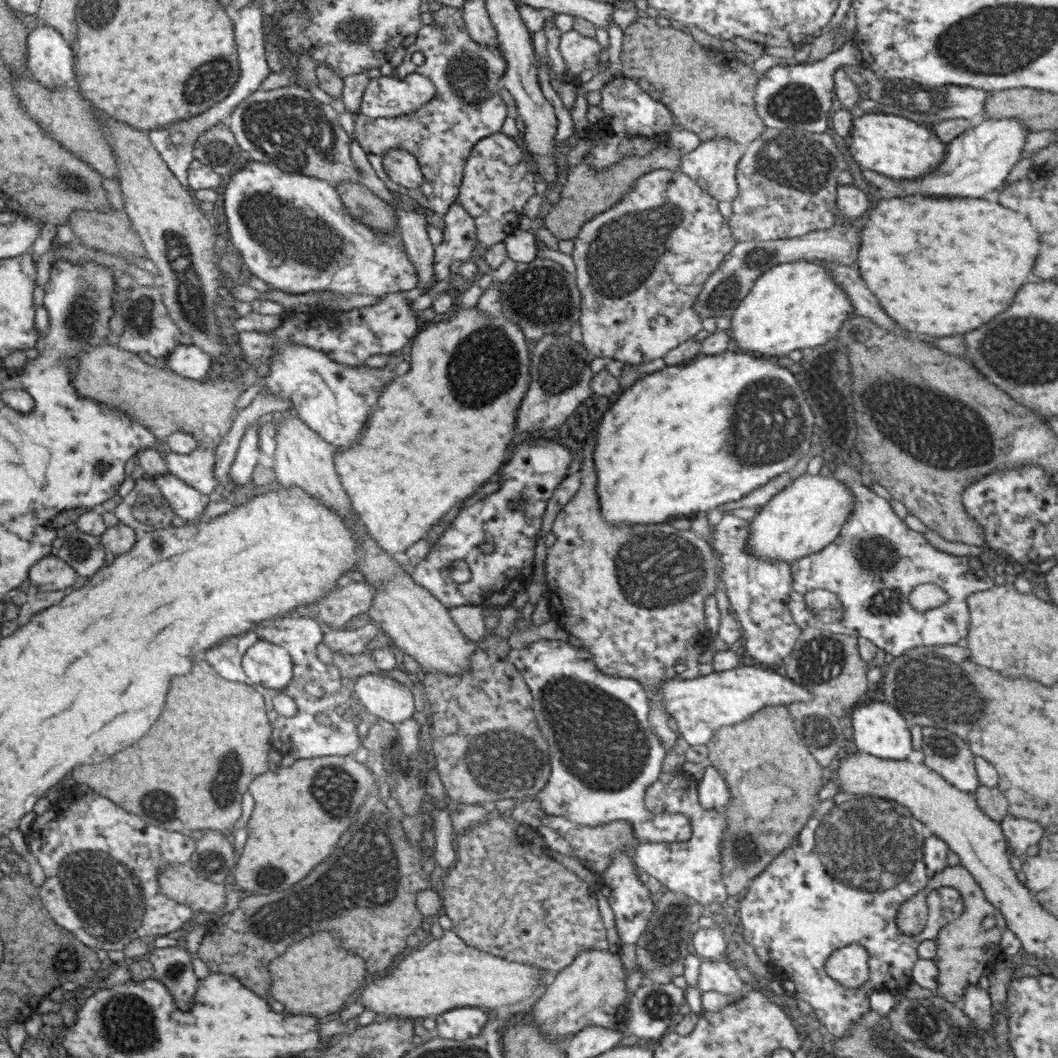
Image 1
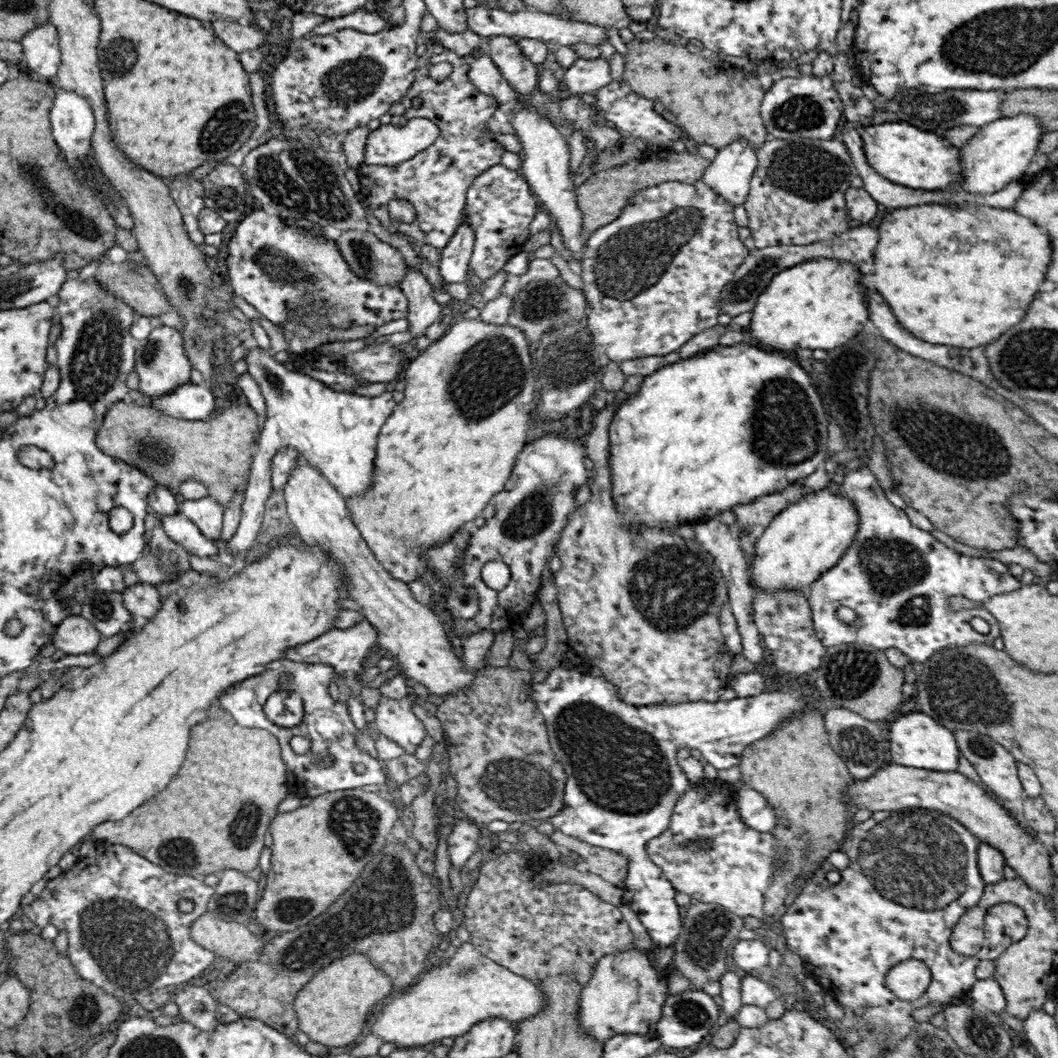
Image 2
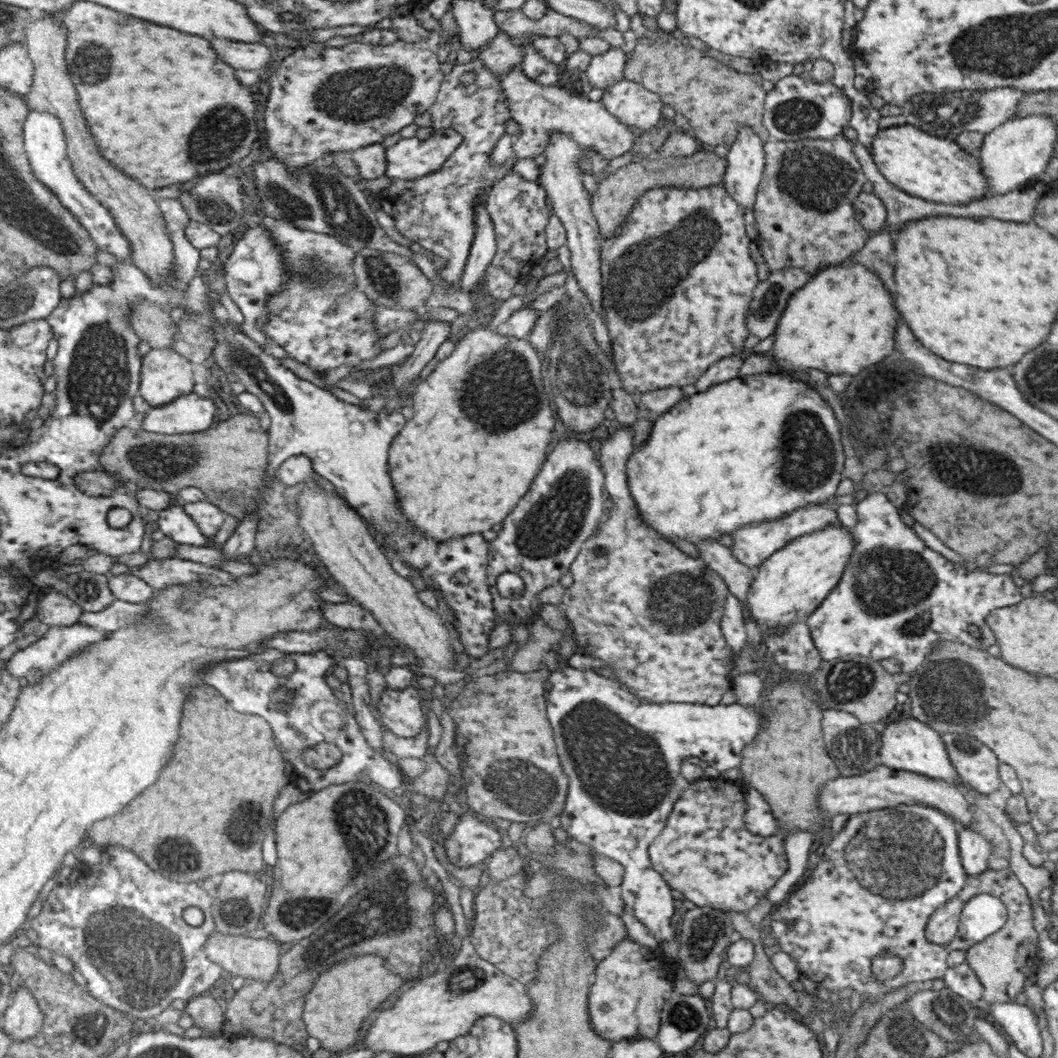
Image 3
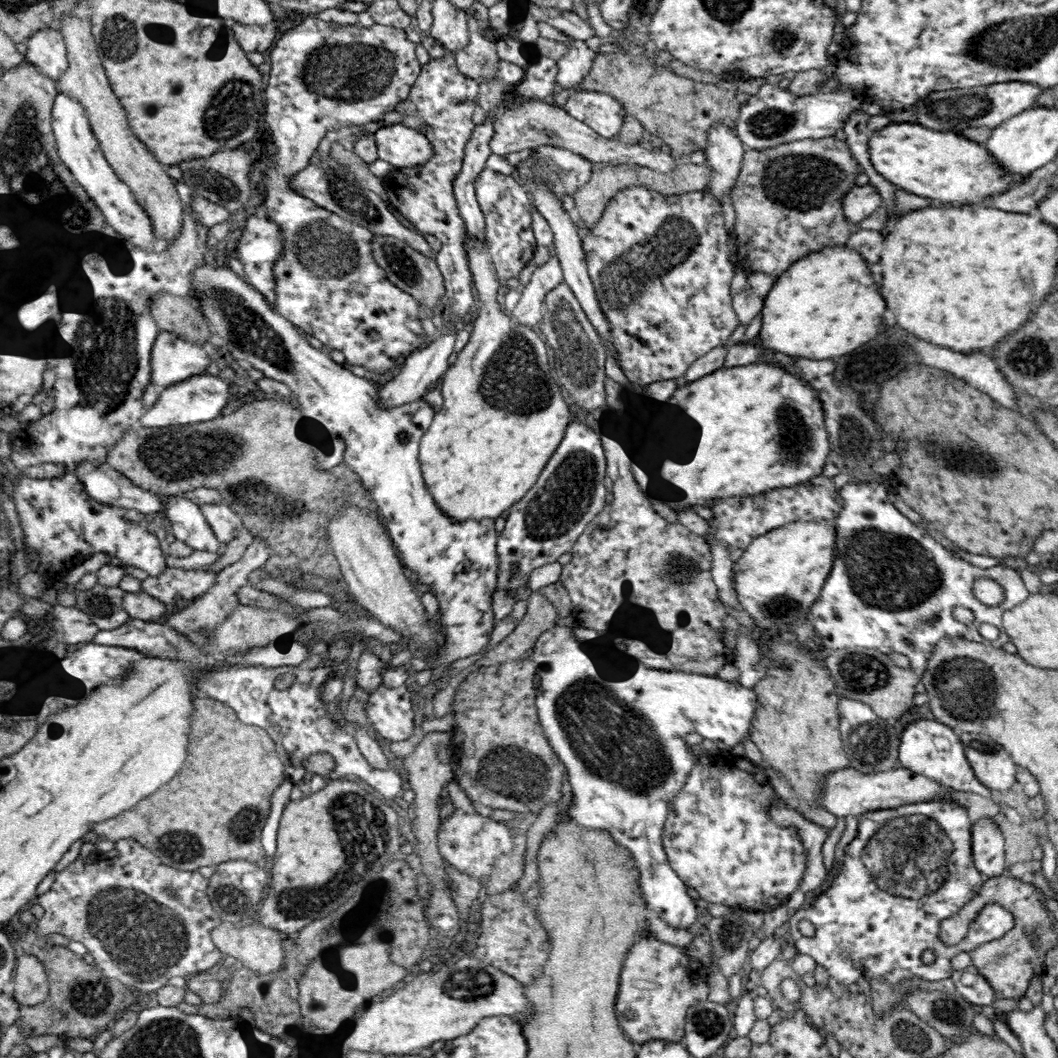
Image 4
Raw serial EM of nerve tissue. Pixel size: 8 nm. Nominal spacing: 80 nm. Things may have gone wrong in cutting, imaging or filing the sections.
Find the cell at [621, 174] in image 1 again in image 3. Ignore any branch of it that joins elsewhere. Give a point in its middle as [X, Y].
[613, 200]

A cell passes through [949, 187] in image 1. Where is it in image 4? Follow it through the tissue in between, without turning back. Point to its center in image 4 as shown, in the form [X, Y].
[1035, 137]

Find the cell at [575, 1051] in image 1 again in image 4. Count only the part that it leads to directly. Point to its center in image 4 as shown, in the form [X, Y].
[654, 1054]

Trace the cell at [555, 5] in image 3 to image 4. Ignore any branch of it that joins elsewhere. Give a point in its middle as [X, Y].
[568, 23]

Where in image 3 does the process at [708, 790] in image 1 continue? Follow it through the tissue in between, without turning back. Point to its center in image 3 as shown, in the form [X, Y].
[760, 821]

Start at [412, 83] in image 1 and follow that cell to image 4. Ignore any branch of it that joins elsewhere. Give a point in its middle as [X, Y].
[400, 146]

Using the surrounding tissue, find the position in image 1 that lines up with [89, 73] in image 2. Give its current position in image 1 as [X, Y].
[70, 19]

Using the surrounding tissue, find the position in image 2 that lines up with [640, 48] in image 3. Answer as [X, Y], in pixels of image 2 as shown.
[630, 51]

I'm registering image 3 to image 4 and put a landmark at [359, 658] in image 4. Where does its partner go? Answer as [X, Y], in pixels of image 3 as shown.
[359, 650]

